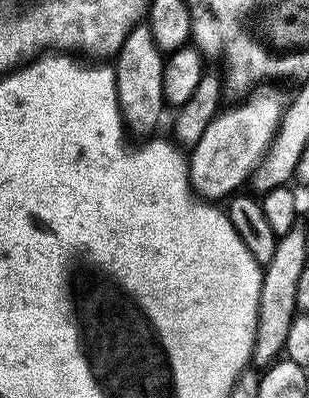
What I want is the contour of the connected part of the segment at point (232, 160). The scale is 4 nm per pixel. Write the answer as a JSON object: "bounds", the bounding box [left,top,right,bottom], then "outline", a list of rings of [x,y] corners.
{"bounds":[189,94,284,200],"outline":[[[255,94],[232,110],[224,109],[215,115],[199,143],[189,154],[189,177],[196,194],[207,200],[226,199],[240,189],[243,181],[250,179],[263,164],[279,131],[283,119],[284,103],[271,94]]]}

